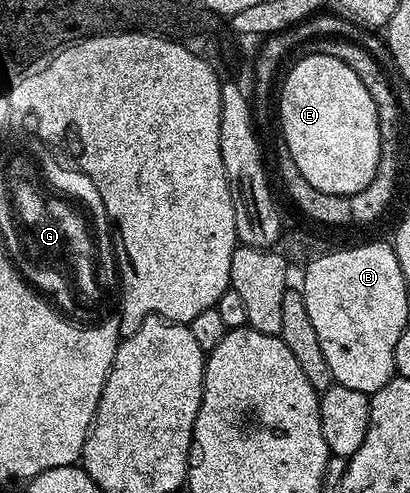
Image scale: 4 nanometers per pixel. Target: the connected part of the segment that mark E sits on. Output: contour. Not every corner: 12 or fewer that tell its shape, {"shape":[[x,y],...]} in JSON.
{"shape":[[302,57],[280,92],[286,154],[352,198],[380,158],[377,97],[346,61]]}

